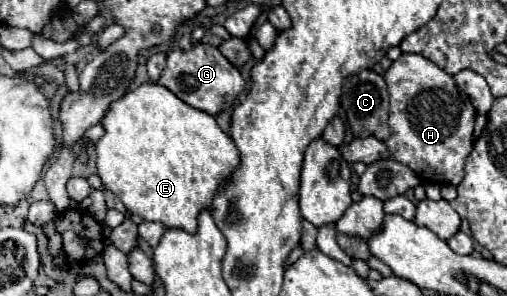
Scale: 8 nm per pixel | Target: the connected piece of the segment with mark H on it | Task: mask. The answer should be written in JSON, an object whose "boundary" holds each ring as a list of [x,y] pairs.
{"boundary":[[[403,53],[385,73],[387,89],[391,95],[391,109],[389,109],[389,127],[391,137],[385,141],[393,159],[411,167],[421,181],[425,183],[451,183],[459,185],[465,177],[465,161],[473,149],[473,123],[475,123],[475,109],[473,105],[463,99],[459,93],[453,77],[439,69],[433,61],[421,55],[407,55]]]}

